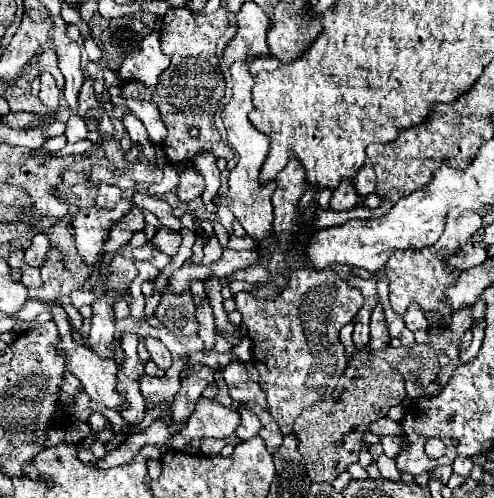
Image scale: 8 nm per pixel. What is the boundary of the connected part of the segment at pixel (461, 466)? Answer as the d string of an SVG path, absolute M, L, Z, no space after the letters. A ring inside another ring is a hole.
M459 456L459 458L455 458L455 462L453 462L453 472L455 474L461 474L461 476L469 476L469 472L471 472L471 466L473 466L473 462L471 462L471 458L463 458L463 456Z

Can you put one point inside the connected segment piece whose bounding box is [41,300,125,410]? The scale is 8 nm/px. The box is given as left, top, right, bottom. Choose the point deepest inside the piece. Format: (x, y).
(98, 375)

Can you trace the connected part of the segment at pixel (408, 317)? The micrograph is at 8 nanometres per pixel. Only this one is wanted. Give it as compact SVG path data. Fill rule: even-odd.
M419 306L407 308L405 314L403 314L403 320L405 320L405 328L409 328L411 332L427 330L427 320L423 316L423 310L419 310Z

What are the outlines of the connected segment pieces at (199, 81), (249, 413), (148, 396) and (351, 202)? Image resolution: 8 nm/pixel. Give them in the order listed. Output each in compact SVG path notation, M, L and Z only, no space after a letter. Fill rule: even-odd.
M171 8L163 16L161 26L161 50L171 58L171 66L161 74L159 84L155 88L143 88L141 82L123 82L121 96L123 98L141 98L159 106L161 120L167 128L167 138L163 140L163 150L169 162L191 162L197 154L211 152L215 158L233 158L233 148L221 138L215 126L215 112L219 110L219 102L229 101L233 94L233 81L227 64L223 63L223 50L231 36L231 12L219 8L215 14L199 14L187 8ZM163 82L175 84L169 86L169 98L159 90ZM195 126L201 130L199 138L189 136L189 128Z
M239 404L239 414L241 414L241 422L239 422L235 432L237 432L239 438L247 440L247 438L251 438L251 436L255 436L259 432L259 428L261 428L259 418L255 416L253 410L245 408L245 404Z
M179 356L179 358L173 358L173 366L167 370L163 378L153 378L147 374L141 376L139 392L143 394L147 408L153 410L163 402L173 404L175 394L179 392L179 372L183 364L185 364L185 356Z
M343 180L341 186L333 192L331 196L331 210L341 212L341 210L353 210L357 206L357 194L355 188L349 180Z

